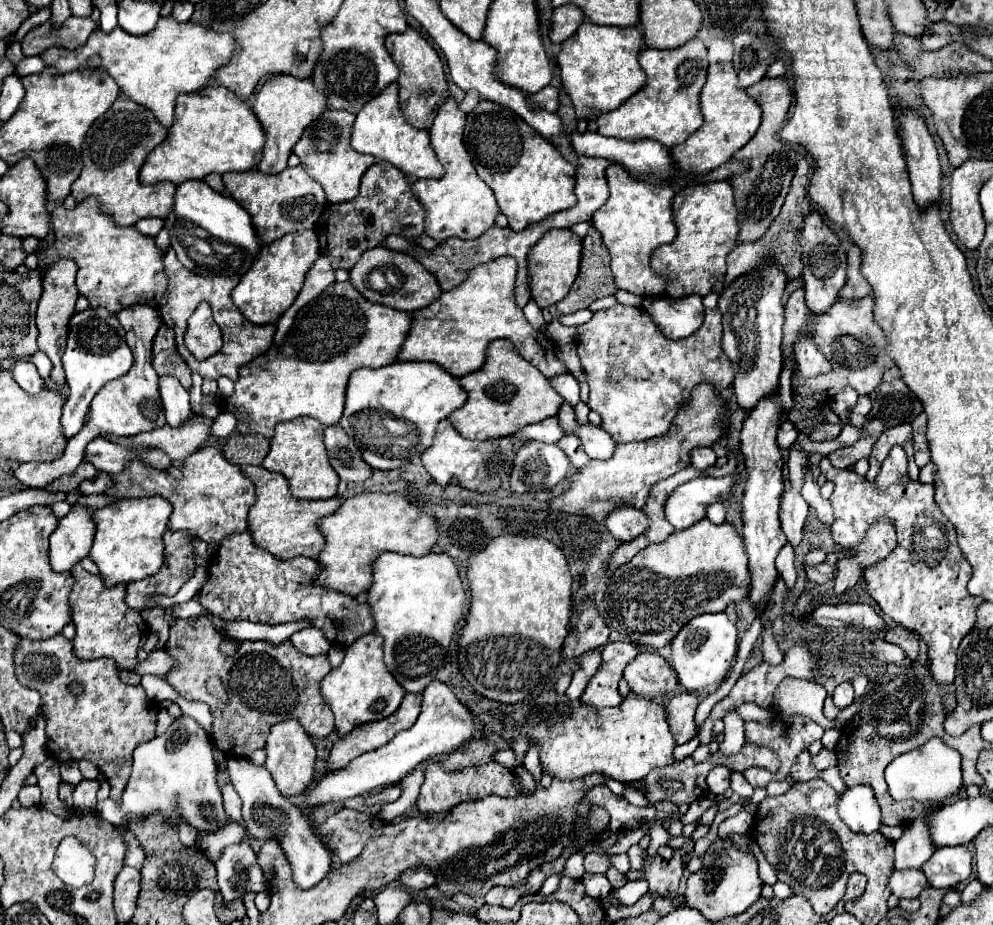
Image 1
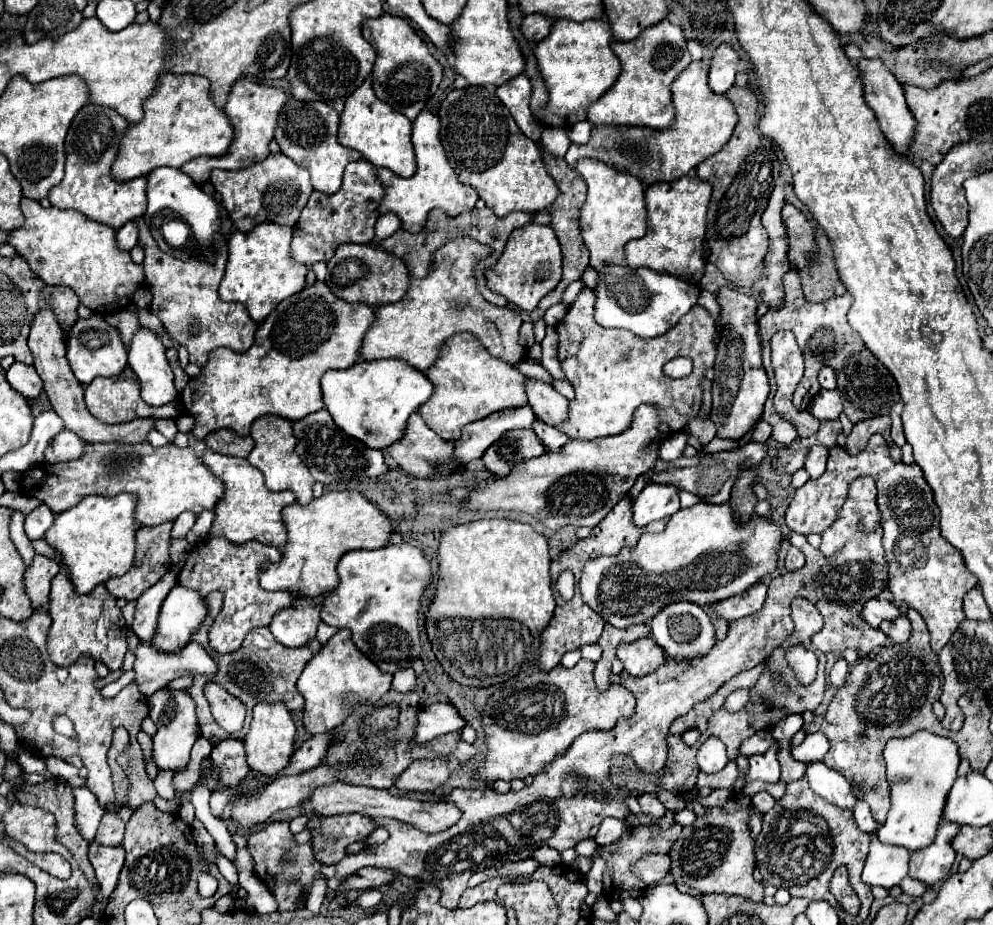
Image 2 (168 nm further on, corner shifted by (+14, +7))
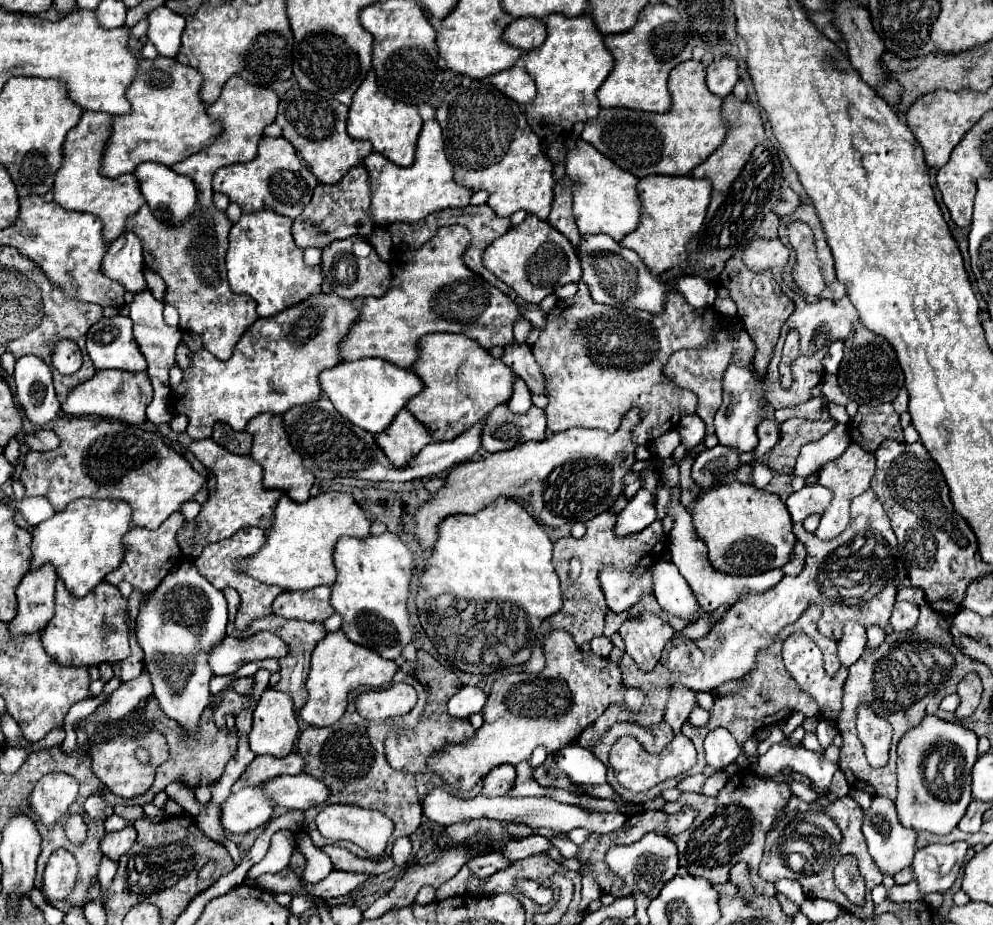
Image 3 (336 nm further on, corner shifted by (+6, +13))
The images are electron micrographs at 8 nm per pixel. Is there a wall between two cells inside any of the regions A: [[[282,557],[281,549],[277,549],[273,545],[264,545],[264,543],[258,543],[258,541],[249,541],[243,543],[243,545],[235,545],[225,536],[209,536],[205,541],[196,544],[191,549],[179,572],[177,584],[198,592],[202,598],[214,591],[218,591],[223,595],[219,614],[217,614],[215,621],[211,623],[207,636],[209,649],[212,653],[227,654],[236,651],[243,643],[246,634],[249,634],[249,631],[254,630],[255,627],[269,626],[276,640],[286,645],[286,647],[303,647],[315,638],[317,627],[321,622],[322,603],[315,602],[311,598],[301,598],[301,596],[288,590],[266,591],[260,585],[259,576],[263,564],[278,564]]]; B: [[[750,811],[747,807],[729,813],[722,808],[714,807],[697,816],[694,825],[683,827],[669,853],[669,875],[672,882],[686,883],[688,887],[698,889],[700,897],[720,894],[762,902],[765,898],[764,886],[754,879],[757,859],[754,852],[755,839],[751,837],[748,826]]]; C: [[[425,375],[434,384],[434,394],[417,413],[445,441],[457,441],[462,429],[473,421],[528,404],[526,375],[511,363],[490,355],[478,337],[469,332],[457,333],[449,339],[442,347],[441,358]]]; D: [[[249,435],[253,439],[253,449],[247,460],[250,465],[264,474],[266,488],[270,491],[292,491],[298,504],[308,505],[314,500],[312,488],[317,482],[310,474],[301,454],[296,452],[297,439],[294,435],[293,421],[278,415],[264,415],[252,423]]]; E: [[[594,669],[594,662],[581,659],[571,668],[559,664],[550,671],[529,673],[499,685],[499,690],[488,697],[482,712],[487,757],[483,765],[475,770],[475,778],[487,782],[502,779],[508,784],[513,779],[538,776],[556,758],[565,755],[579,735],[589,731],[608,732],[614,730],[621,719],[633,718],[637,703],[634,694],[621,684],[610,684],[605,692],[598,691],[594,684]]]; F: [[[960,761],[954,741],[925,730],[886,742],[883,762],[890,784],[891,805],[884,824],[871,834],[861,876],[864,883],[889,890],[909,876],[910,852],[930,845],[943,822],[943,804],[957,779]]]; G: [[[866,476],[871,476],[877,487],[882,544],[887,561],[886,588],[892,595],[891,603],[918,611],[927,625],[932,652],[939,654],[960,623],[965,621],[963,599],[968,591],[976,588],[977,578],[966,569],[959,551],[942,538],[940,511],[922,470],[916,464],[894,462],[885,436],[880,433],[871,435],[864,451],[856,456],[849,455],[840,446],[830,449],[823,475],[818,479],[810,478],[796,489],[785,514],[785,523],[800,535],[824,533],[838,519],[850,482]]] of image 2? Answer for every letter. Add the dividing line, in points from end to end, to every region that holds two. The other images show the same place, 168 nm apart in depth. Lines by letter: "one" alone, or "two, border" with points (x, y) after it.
A: two, border (301, 598), (297, 598), (286, 608), (280, 610), (271, 619), (269, 625)
B: one
C: one
D: one
E: one
F: two, border (877, 832), (876, 837), (887, 845), (901, 846), (911, 851)
G: one

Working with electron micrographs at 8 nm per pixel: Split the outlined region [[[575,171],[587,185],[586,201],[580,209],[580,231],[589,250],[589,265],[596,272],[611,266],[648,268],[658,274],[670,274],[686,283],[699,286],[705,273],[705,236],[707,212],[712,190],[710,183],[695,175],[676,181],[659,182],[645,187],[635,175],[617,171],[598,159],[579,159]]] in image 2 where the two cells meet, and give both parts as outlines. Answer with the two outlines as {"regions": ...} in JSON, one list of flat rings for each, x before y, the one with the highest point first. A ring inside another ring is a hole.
{"regions":[[[579,159,575,171,587,185,586,201,580,209,580,231,589,250,589,265,596,272,611,266,626,267,625,246,647,231,646,187,635,175,617,171,598,159]],[[695,175,676,181,659,182,646,187,647,231,644,237,626,243,628,267,648,268,658,274,670,274,699,286,705,273,705,236,707,212,712,190,710,183]]]}

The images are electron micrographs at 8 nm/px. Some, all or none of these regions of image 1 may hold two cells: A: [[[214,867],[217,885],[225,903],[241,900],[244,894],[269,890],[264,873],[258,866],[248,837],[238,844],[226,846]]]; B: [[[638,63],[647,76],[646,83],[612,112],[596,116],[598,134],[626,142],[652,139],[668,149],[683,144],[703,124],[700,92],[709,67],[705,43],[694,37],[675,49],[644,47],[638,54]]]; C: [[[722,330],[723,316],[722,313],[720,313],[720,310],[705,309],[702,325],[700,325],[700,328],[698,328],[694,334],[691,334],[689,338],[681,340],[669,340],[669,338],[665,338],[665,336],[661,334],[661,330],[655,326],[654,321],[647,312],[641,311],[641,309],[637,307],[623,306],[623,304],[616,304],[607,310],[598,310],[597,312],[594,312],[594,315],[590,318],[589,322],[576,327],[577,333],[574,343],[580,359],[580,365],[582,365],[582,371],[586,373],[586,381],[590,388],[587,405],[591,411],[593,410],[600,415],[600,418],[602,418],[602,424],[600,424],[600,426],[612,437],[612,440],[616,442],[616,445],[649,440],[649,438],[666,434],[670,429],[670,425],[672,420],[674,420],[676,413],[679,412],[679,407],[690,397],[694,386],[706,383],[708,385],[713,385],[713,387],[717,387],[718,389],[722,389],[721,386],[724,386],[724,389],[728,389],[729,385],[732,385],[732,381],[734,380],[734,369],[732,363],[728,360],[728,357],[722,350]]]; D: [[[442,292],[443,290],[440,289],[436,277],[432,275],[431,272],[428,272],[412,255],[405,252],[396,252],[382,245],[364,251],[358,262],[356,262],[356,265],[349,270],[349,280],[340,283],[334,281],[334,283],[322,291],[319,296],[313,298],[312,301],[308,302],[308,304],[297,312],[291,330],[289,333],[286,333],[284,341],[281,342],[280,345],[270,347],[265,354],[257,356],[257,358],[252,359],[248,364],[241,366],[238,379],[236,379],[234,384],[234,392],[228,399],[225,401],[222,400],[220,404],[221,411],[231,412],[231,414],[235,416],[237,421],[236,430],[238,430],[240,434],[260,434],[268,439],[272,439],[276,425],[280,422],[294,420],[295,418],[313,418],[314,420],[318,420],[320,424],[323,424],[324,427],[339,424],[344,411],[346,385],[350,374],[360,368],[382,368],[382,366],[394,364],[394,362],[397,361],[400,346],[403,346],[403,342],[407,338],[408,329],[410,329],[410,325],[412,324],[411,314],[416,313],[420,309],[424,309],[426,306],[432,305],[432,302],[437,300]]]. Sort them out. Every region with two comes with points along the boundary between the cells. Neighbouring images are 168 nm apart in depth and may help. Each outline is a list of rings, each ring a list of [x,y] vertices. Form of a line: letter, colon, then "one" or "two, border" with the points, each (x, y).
A: one
B: one
C: one
D: two, border (349, 280), (369, 301), (387, 305), (393, 309), (399, 309), (410, 314)

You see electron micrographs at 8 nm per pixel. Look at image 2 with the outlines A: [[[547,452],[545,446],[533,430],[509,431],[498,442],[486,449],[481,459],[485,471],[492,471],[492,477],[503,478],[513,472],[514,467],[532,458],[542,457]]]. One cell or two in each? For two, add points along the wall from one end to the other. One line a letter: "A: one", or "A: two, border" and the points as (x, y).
A: one

